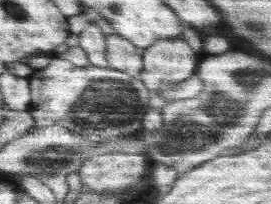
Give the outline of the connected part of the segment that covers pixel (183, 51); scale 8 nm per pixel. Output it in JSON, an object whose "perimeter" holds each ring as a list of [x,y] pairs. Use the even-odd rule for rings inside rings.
{"perimeter":[[[182,35],[153,42],[142,54],[139,79],[155,94],[160,87],[175,85],[196,73],[197,57]]]}

